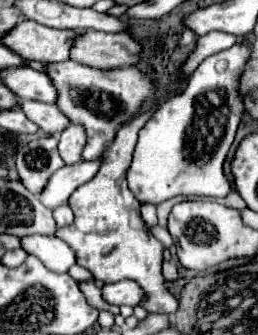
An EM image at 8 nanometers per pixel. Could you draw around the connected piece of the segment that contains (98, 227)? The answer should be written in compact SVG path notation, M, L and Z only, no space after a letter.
M158 104L150 106L142 114L136 114L128 124L118 130L116 138L106 146L106 158L98 174L90 182L82 184L68 200L74 212L74 222L70 226L58 228L56 236L70 244L70 248L74 248L76 262L86 268L94 276L94 280L102 280L104 284L134 280L144 290L144 300L140 302L140 306L146 312L174 314L178 308L178 300L168 292L162 278L164 244L150 234L148 226L140 216L140 204L138 200L134 200L134 194L126 186L126 172L132 160L138 132L150 120L156 108Z

